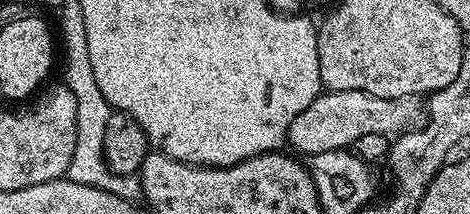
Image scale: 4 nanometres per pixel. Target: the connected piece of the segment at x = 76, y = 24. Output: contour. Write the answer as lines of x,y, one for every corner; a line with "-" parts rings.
72,17
63,23
61,63
62,59
62,82
66,83
73,93
74,100
77,101
77,145
73,145
73,161
69,161
66,178
81,185
100,187
102,191
111,191
114,195
126,196
128,180
109,171
103,157
105,129
109,125
109,117
113,114
113,108
107,104
103,94
97,89
97,79
93,77
93,65
89,65
89,45
85,45
85,27
82,19
78,17

